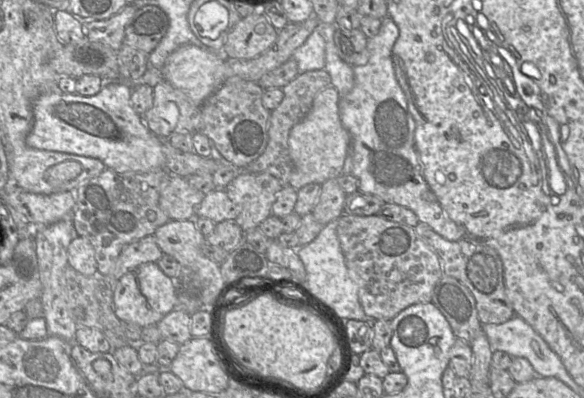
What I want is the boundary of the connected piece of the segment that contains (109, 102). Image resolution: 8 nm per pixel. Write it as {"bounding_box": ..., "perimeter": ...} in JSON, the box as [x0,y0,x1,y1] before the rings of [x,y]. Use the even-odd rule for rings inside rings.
{"bounding_box":[26,81,165,173],"perimeter":[[[107,81],[94,96],[59,91],[45,92],[33,103],[33,123],[26,144],[34,149],[56,151],[99,159],[106,168],[117,173],[148,173],[165,168],[162,140],[145,125],[131,105],[132,86],[129,81]]]}

